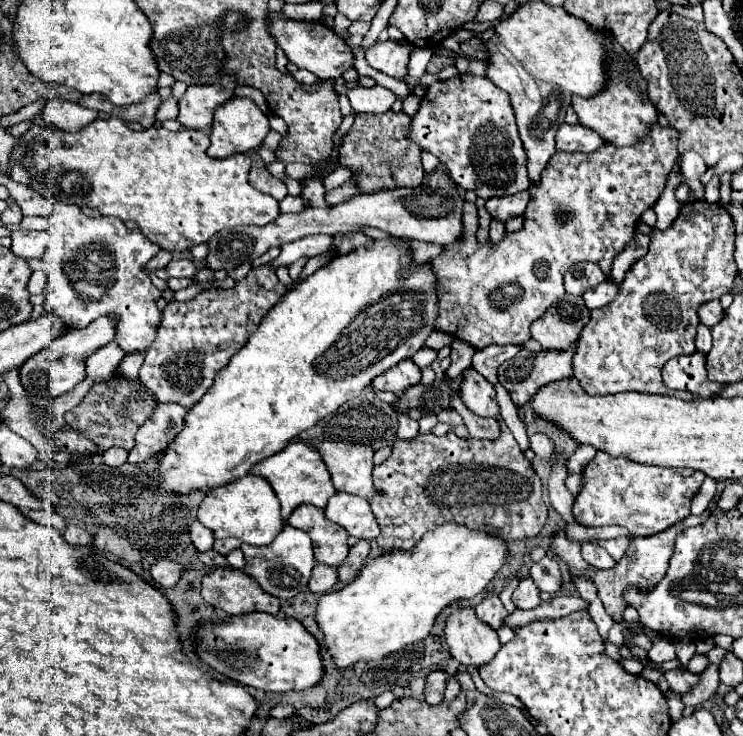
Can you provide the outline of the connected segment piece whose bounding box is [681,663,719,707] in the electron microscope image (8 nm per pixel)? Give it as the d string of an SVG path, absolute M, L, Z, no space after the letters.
M709 663L707 669L699 675L699 683L681 695L681 701L685 705L691 705L691 707L697 707L701 703L705 703L719 687L719 665L713 665Z

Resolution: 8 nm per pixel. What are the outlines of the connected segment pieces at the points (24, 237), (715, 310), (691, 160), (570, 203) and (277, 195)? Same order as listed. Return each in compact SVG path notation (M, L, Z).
M15 229L11 231L11 249L23 259L29 257L41 257L49 241L47 231L25 231L25 229Z
M713 301L713 303L705 303L699 311L701 315L701 323L707 325L707 327L713 327L717 325L721 319L723 319L723 307L719 301Z
M685 151L681 155L681 173L687 181L689 191L693 191L697 199L703 199L703 193L705 193L703 191L705 185L701 183L701 175L705 175L705 171L707 171L707 165L695 151Z
M655 123L645 137L641 137L631 147L617 147L611 143L603 143L593 153L555 153L541 179L529 187L531 201L523 215L521 231L505 235L499 245L479 245L477 243L477 207L475 203L465 203L465 239L461 243L453 243L445 247L445 251L429 261L433 265L433 273L437 275L439 285L439 319L437 329L445 331L457 339L471 343L475 349L485 349L489 345L523 345L531 333L529 325L533 319L539 319L551 303L565 295L563 289L563 275L573 263L591 261L601 267L605 275L609 275L613 259L625 245L633 239L635 227L645 209L651 209L671 173L675 159L679 157L677 151L677 131L667 125L661 127Z
M253 167L249 171L249 185L255 187L255 189L259 189L261 193L271 195L277 201L281 201L287 195L285 183L281 179L273 177L265 167Z

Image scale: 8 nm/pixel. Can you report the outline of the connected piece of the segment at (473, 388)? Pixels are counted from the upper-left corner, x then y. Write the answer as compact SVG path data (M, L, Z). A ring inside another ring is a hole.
M469 367L463 373L461 397L463 397L463 403L479 417L499 415L499 405L495 401L493 385L483 375L479 375L473 367Z

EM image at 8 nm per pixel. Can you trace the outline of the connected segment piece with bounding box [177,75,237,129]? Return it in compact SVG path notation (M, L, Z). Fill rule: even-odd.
M223 75L213 85L191 85L179 99L179 121L189 129L203 129L211 125L215 107L233 97L237 79L233 75Z

